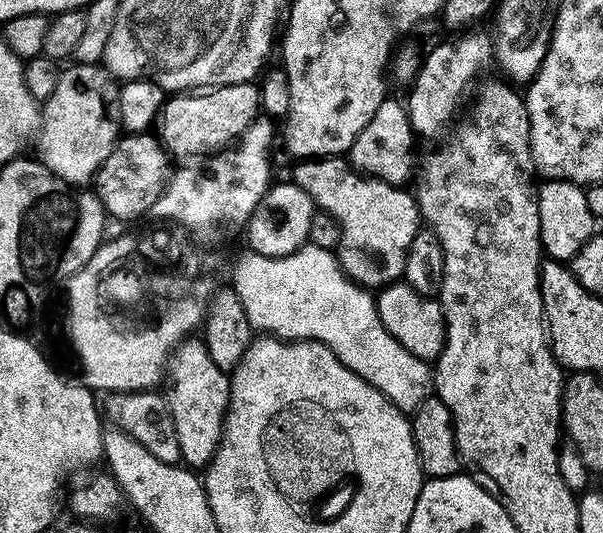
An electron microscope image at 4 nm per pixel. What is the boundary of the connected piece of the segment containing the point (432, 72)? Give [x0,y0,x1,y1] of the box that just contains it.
[408,31,494,138]

